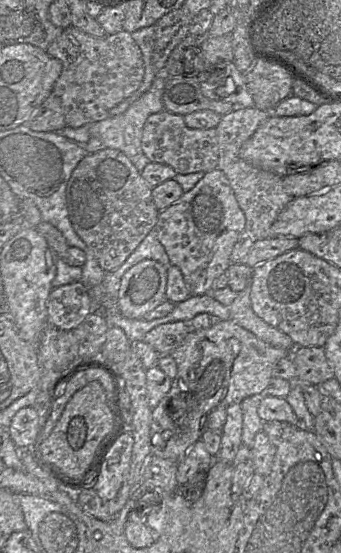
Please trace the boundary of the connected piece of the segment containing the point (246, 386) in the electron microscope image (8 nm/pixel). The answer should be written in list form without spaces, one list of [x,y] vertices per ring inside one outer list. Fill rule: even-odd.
[[[231,319],[220,320],[207,329],[192,330],[170,354],[178,370],[169,392],[152,410],[151,455],[179,462],[208,429],[208,415],[213,409],[241,403],[252,395],[265,394],[273,369],[291,351],[264,342]],[[191,369],[196,370],[195,380],[189,379]],[[175,401],[184,401],[187,406],[178,420],[171,417]]]

